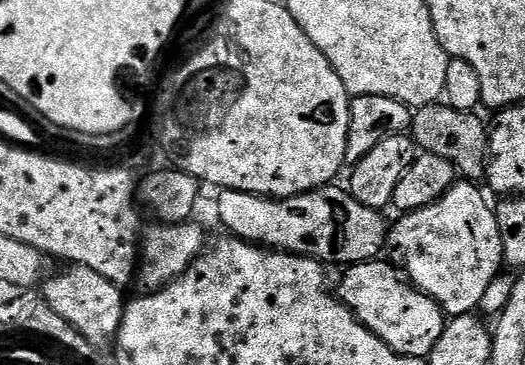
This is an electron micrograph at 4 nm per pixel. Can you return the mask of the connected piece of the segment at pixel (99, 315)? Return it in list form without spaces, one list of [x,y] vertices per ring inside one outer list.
[[[69,265],[66,272],[51,274],[43,281],[42,295],[46,304],[68,321],[86,340],[97,348],[116,337],[126,305],[125,291],[98,272],[85,266]]]

